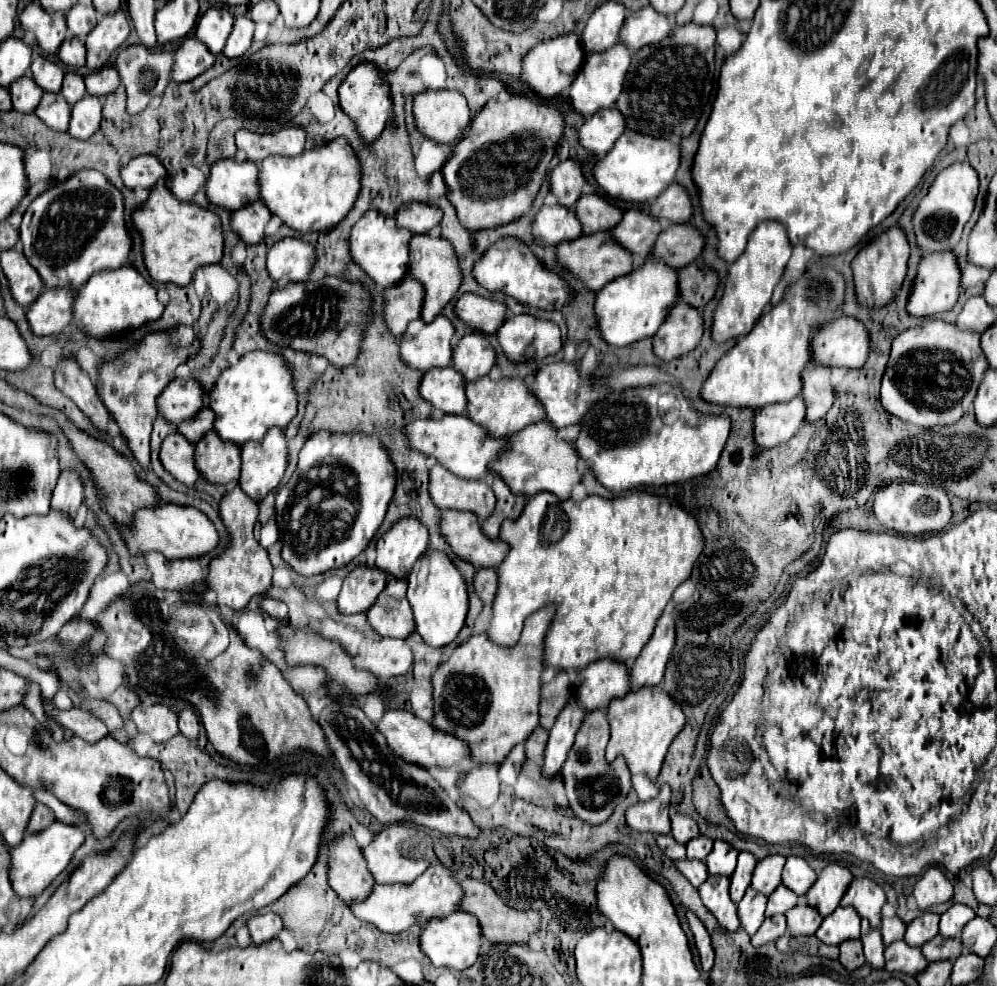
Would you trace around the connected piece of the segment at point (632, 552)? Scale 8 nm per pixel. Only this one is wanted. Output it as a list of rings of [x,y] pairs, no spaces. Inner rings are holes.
[[[633,490],[625,496],[611,498],[611,500],[601,498],[601,496],[587,496],[579,504],[575,504],[571,498],[569,500],[559,500],[559,498],[555,498],[555,494],[547,494],[547,492],[535,494],[527,500],[527,504],[525,504],[525,508],[523,508],[523,512],[517,520],[505,520],[503,522],[499,538],[505,540],[511,546],[511,550],[509,550],[507,558],[501,562],[501,566],[497,568],[497,572],[499,572],[499,590],[497,590],[497,596],[495,596],[495,602],[493,602],[493,620],[487,628],[487,634],[495,644],[513,646],[519,640],[523,620],[527,616],[531,616],[535,610],[543,608],[547,602],[553,602],[557,606],[557,614],[555,614],[555,620],[553,620],[553,624],[547,632],[547,638],[545,638],[545,644],[547,644],[545,646],[545,664],[547,666],[559,666],[561,670],[569,670],[569,668],[581,670],[589,662],[599,660],[599,658],[619,658],[623,662],[633,662],[637,658],[637,654],[643,650],[643,646],[647,644],[647,638],[651,638],[651,634],[655,632],[657,620],[663,614],[667,602],[671,600],[675,588],[685,578],[691,576],[693,564],[697,562],[699,554],[703,552],[703,542],[705,542],[705,536],[703,536],[703,532],[697,524],[695,514],[691,510],[687,510],[681,500],[661,496],[661,494],[651,494],[651,492],[645,492],[645,490]]]

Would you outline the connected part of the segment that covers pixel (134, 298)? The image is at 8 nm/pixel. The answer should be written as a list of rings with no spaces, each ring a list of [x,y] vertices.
[[[121,266],[115,270],[105,270],[89,278],[77,294],[73,306],[73,318],[79,320],[83,328],[95,338],[115,336],[129,328],[139,328],[141,324],[155,322],[165,310],[165,304],[157,298],[157,290],[145,280],[145,276],[133,266]]]

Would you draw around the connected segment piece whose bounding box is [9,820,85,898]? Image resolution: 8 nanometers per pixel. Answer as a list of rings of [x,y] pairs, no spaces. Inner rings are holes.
[[[55,820],[47,830],[41,830],[39,834],[27,834],[23,842],[15,848],[11,848],[11,884],[13,890],[27,898],[27,896],[39,896],[57,874],[61,874],[69,860],[73,858],[73,852],[83,844],[85,834],[75,824],[65,824]]]

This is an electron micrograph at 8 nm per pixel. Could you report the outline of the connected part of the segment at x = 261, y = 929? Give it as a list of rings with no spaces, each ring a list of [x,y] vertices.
[[[267,912],[261,916],[249,918],[247,926],[249,926],[251,938],[255,940],[255,944],[263,944],[279,936],[279,932],[283,930],[283,920],[275,912]]]

